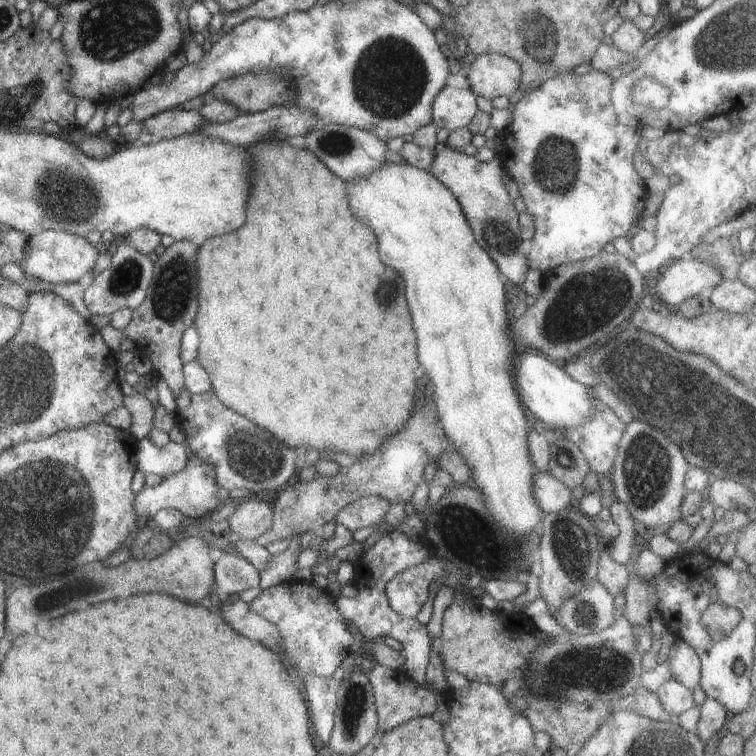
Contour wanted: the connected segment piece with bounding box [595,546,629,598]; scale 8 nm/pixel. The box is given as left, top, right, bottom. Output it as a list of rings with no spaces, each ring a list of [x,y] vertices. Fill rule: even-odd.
[[[605,546],[600,550],[596,565],[595,580],[605,588],[612,598],[621,592],[623,593],[629,574],[624,564],[617,564],[609,558]]]

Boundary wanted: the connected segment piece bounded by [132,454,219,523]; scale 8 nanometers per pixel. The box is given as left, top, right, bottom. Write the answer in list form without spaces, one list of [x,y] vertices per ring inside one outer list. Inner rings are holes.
[[[194,454],[186,460],[185,466],[178,472],[163,477],[156,485],[143,486],[132,500],[132,511],[136,516],[145,516],[149,520],[155,512],[162,508],[177,509],[186,522],[193,522],[197,517],[203,516],[206,512],[215,510],[219,500],[215,497],[215,489],[218,488],[214,481],[214,473],[210,464],[201,462]]]

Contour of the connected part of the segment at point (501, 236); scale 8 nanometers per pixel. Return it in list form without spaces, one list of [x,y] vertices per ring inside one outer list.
[[[441,145],[433,153],[427,171],[455,197],[477,244],[492,257],[498,273],[503,275],[507,285],[510,287],[521,283],[525,279],[528,264],[525,256],[517,250],[521,243],[517,225],[518,214],[501,181],[501,176],[505,172],[500,155],[496,154],[489,162],[481,162],[473,155],[468,156],[462,151]]]

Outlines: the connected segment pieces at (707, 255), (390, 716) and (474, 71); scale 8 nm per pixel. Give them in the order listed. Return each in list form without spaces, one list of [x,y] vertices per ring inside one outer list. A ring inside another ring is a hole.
[[[719,237],[710,243],[699,242],[687,252],[686,256],[697,262],[711,265],[723,279],[729,280],[736,278],[738,264],[742,259],[742,256],[733,253],[728,237]]]
[[[372,663],[367,678],[372,688],[371,696],[376,710],[378,734],[392,729],[407,719],[431,716],[437,710],[435,696],[430,688],[415,684],[401,668],[391,670],[380,664]]]
[[[483,53],[475,56],[473,62],[465,68],[469,88],[476,96],[483,96],[492,100],[497,96],[506,96],[517,90],[519,84],[519,65],[510,58],[497,53]]]

